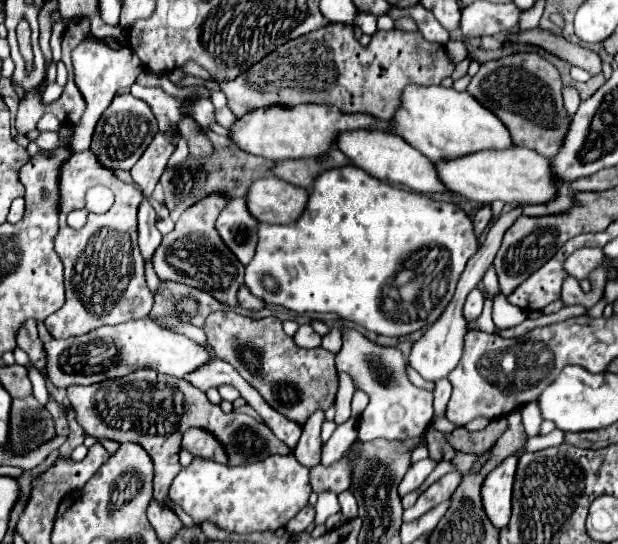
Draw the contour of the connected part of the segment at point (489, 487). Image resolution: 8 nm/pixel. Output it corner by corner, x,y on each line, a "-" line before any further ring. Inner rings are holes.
519,456
505,458
491,474
485,478
481,496
483,496
483,508
489,516
489,520
503,528
509,524
511,518
511,492
513,492
513,480
517,472
517,460

